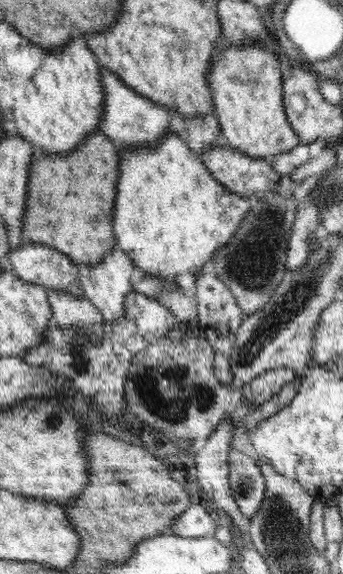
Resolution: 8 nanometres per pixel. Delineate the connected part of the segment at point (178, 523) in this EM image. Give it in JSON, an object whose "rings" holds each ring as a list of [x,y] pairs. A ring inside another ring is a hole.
{"rings":[[[192,503],[171,523],[171,529],[177,536],[182,537],[206,537],[212,536],[215,527],[218,526],[213,511],[204,508],[200,503]]]}

